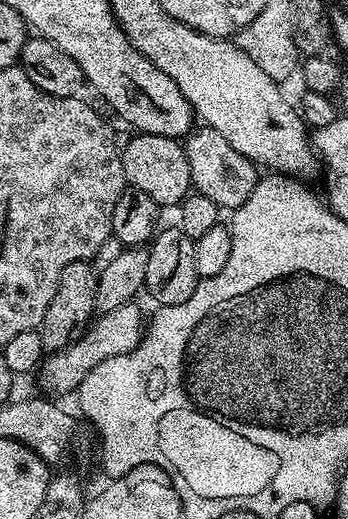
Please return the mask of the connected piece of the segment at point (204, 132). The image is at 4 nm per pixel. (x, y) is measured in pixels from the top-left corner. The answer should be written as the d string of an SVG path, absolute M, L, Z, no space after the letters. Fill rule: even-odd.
M206 125L194 129L184 139L183 145L188 158L188 168L191 169L192 187L196 193L207 196L215 202L218 209L227 208L226 211L229 212L246 202L259 181L256 163L235 151L219 132Z

